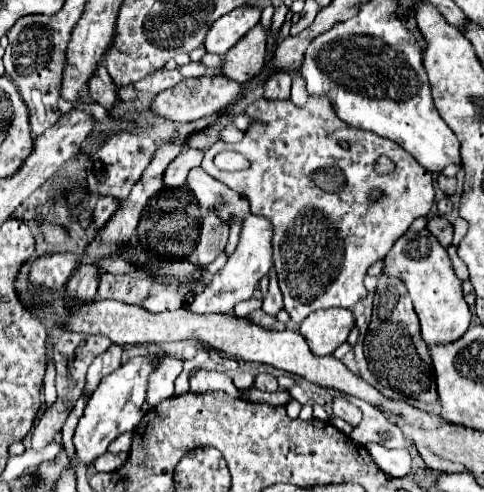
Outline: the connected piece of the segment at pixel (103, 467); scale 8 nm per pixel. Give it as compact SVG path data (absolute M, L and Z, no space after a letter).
M105 452L95 462L93 466L98 472L115 472L117 468L121 468L121 454L111 454L111 452Z

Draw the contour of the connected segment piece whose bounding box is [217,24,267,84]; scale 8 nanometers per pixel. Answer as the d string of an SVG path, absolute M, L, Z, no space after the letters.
M259 24L253 30L249 30L249 34L245 34L245 38L241 38L241 42L237 42L233 50L229 50L229 54L223 56L223 64L217 70L217 74L245 84L249 82L249 78L253 78L253 74L257 74L257 70L261 70L261 66L265 66L265 60L267 44L265 32Z

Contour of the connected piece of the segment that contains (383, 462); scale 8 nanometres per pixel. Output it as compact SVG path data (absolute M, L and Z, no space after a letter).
M369 442L367 452L371 454L373 462L389 476L405 476L409 472L409 452L407 450L387 450L375 442Z

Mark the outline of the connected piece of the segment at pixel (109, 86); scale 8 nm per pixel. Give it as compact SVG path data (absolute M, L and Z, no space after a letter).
M101 64L97 66L95 74L93 74L91 80L89 80L89 94L91 94L91 98L93 98L95 102L99 102L99 104L105 106L105 108L113 108L113 104L115 104L117 94L115 94L115 90L113 90L113 82L111 82L111 78L109 78L107 68L101 66Z

